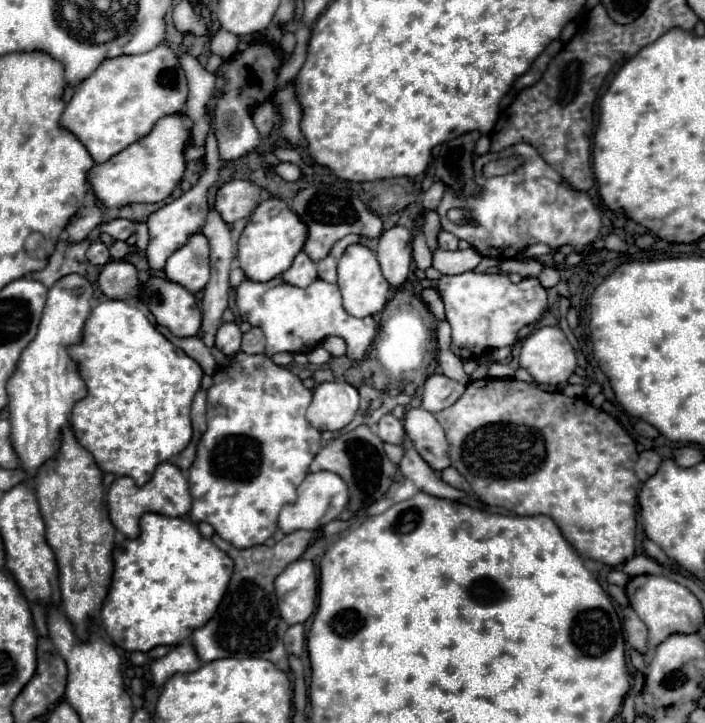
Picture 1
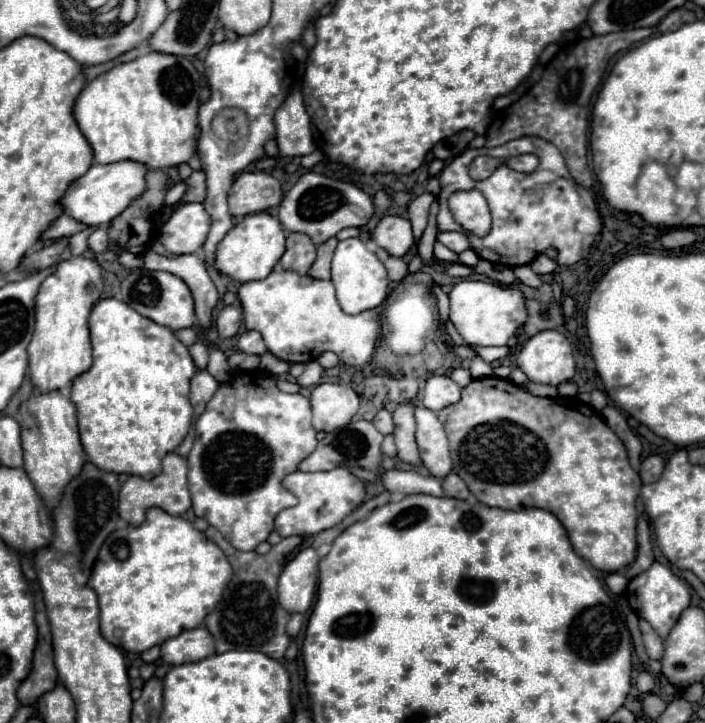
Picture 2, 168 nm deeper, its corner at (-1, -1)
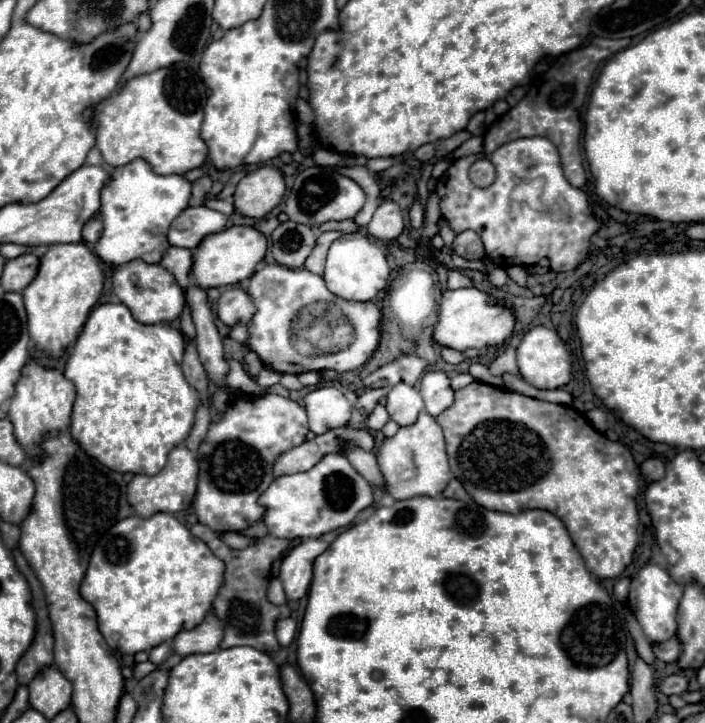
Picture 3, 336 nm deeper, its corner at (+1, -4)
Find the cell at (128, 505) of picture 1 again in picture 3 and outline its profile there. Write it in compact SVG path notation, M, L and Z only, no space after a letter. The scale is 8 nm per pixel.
M175 447L167 455L167 465L153 477L149 475L135 475L133 481L127 485L127 501L139 517L151 517L153 513L167 511L179 513L185 511L195 495L197 487L197 461L195 455L187 447Z

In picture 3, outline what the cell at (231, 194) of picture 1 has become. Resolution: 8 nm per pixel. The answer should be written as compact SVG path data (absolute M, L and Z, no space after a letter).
M261 167L257 171L251 171L237 183L233 205L237 213L261 219L281 203L283 195L283 173L275 167Z

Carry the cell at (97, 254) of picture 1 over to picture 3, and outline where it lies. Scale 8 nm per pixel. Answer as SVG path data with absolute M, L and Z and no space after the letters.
M95 217L91 219L85 227L83 227L83 241L93 245L95 241L99 241L99 233L103 231L103 225L101 225L101 217Z

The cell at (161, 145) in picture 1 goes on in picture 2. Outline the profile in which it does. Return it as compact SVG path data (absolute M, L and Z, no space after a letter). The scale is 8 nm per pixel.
M113 162L113 164L91 164L91 168L77 180L73 180L63 198L61 206L63 212L75 218L77 222L83 222L87 226L105 226L109 224L129 202L133 202L137 196L145 190L145 174L147 166L141 166L139 162Z

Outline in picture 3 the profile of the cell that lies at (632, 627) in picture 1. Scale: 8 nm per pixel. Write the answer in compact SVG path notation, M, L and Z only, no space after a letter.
M671 637L663 643L651 643L651 649L655 653L655 657L663 663L675 663L679 657L679 639Z

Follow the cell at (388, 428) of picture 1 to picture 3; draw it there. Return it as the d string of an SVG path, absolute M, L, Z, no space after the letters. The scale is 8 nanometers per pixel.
M377 405L377 407L373 409L373 413L369 415L369 419L367 419L367 427L373 429L373 431L379 431L379 429L383 429L383 425L385 425L387 421L389 421L387 409L385 409L383 405Z

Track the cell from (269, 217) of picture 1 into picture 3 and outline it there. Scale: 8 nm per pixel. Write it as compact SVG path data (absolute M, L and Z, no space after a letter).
M237 225L237 227L229 227L221 233L209 235L207 239L201 241L201 245L197 247L197 255L193 261L193 277L197 279L199 287L223 287L223 285L235 285L243 279L249 279L255 273L255 265L259 261L263 261L265 253L267 253L267 237L257 231L255 227L249 225Z

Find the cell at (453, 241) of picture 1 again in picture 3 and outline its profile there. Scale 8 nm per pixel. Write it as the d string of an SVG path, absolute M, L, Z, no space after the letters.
M463 231L453 241L453 251L465 259L483 259L485 249L481 237L475 231Z

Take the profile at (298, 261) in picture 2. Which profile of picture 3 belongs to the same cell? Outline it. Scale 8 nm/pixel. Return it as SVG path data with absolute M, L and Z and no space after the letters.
M285 221L271 233L271 253L279 265L303 267L317 241L317 233L305 225Z

